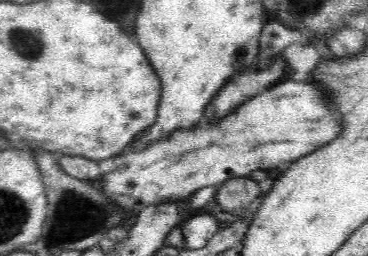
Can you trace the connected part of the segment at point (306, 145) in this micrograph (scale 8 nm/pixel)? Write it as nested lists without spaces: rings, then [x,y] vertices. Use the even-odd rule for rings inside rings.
[[[309,79],[306,82],[285,80],[256,95],[252,101],[246,101],[234,113],[227,113],[221,118],[224,121],[202,121],[197,126],[176,128],[160,140],[144,147],[144,151],[130,153],[126,157],[118,157],[112,173],[104,175],[104,196],[110,198],[121,208],[142,211],[144,207],[160,206],[164,203],[184,201],[202,188],[219,187],[232,177],[249,176],[256,169],[268,172],[276,170],[280,164],[298,159],[318,146],[332,140],[339,132],[337,111],[325,103],[323,93]]]

